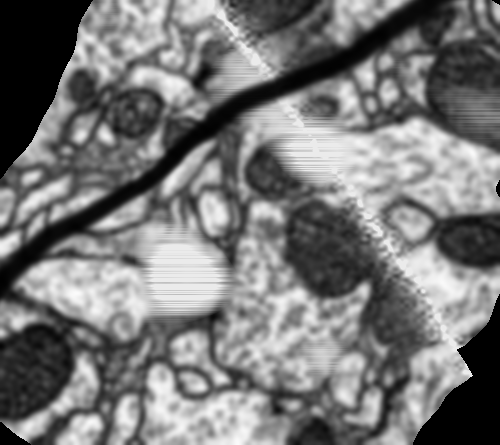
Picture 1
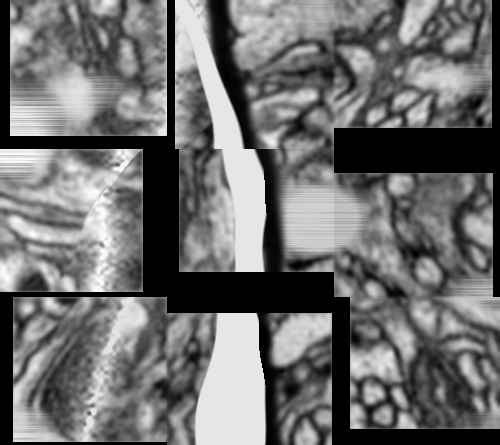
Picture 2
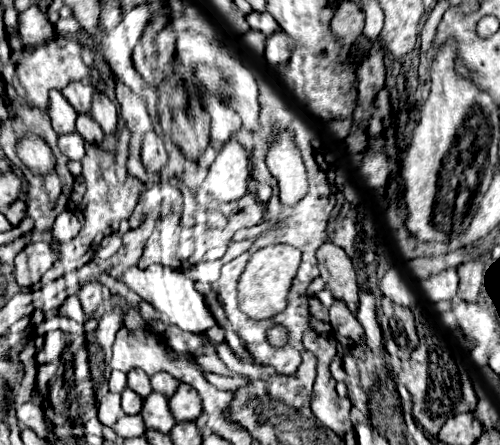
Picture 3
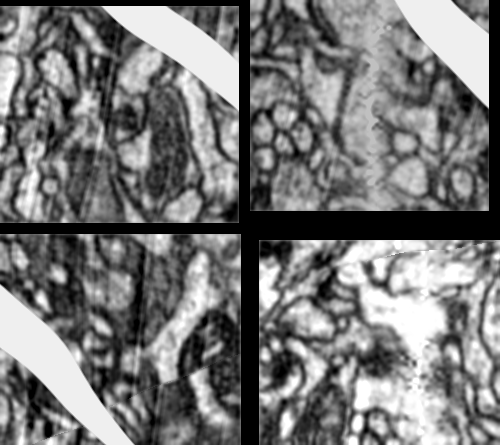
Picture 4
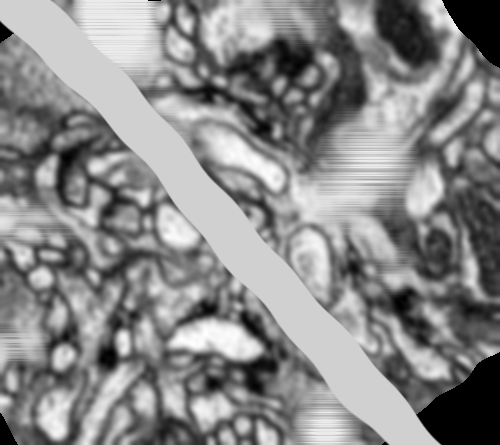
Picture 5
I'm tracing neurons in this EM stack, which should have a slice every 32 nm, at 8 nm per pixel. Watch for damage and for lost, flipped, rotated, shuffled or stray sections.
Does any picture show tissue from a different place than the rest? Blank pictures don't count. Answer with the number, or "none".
1

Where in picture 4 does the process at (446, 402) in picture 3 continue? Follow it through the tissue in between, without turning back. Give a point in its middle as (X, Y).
(160, 155)

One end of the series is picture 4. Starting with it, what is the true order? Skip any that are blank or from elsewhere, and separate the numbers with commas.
4, 3, 2, 5

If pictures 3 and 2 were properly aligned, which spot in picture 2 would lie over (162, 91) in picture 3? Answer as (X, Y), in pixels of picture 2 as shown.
(327, 125)

